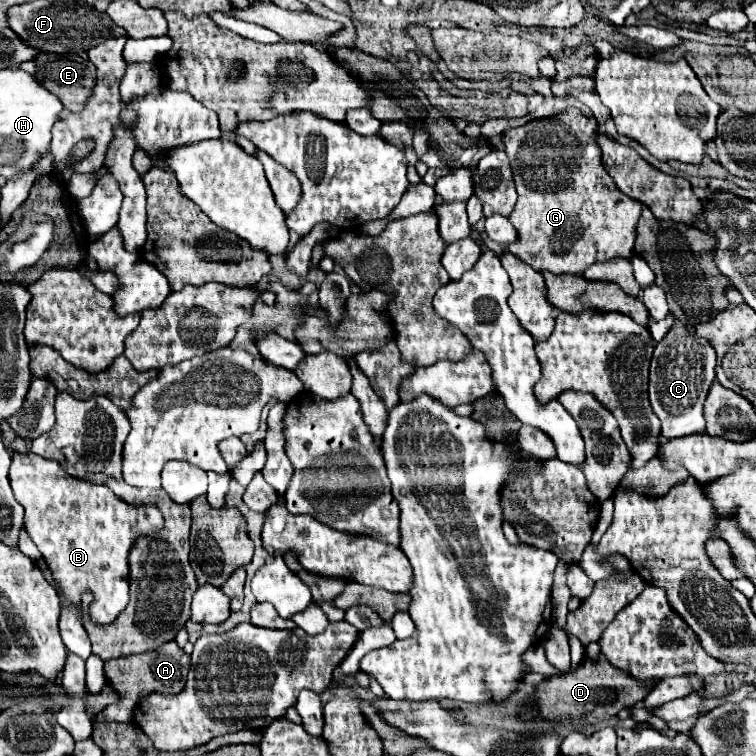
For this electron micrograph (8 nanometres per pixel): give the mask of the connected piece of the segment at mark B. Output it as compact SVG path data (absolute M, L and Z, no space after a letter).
M32 451L12 455L8 477L16 501L24 507L26 531L62 587L64 603L80 605L82 591L90 589L94 593L90 605L92 621L112 623L128 605L128 551L136 537L158 535L164 523L159 509L153 505L136 509L116 497L106 485L76 479L60 463Z

